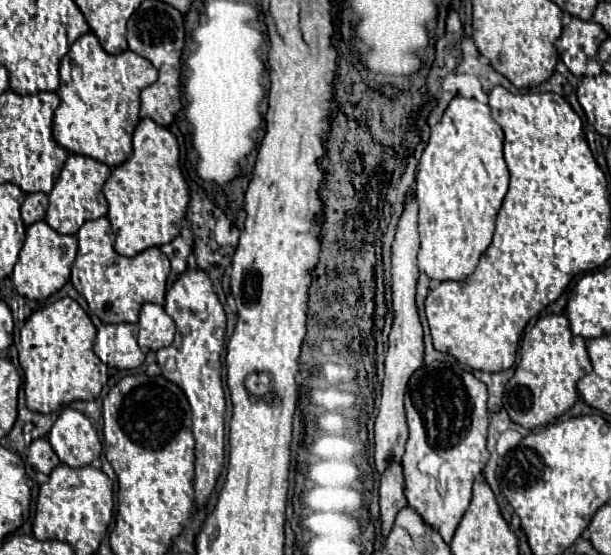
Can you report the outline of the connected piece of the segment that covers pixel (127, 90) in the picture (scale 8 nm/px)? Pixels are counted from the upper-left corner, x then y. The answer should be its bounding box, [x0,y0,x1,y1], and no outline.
[54,32,158,168]

